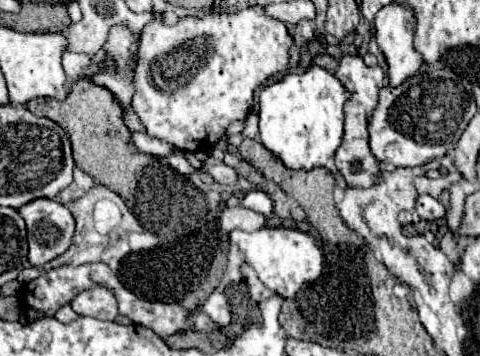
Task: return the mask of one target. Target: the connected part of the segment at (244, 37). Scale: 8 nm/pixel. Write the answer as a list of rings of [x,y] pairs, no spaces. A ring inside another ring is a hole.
[[[262,4],[216,16],[182,16],[174,26],[166,26],[154,18],[146,24],[140,38],[134,76],[134,112],[152,138],[184,152],[208,152],[232,122],[244,120],[250,114],[254,108],[254,92],[272,76],[290,68],[290,46],[292,36],[284,22],[266,16]],[[196,38],[206,38],[208,44],[212,44],[208,46],[212,54],[206,50],[206,60],[202,48],[192,50],[192,58],[196,58],[194,64],[200,66],[186,66],[188,62],[182,54],[182,46]],[[170,54],[174,66],[158,66],[158,62],[164,62],[164,56]]]

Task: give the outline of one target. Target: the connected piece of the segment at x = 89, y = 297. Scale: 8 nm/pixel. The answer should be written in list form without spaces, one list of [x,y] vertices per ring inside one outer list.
[[[94,286],[78,294],[72,302],[72,308],[80,316],[92,316],[98,320],[114,320],[118,316],[118,304],[114,294],[104,286]]]

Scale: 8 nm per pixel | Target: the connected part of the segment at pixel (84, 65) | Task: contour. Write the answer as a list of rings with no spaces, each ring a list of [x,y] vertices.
[[[64,52],[62,54],[62,68],[70,82],[76,82],[82,74],[94,74],[96,66],[90,62],[88,54],[74,54],[74,52]]]

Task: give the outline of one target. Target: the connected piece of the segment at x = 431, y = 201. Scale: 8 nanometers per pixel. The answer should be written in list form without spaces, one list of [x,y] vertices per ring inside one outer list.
[[[428,194],[418,196],[418,200],[416,200],[416,212],[418,212],[418,216],[422,220],[440,220],[446,214],[444,206],[434,196],[428,196]]]

